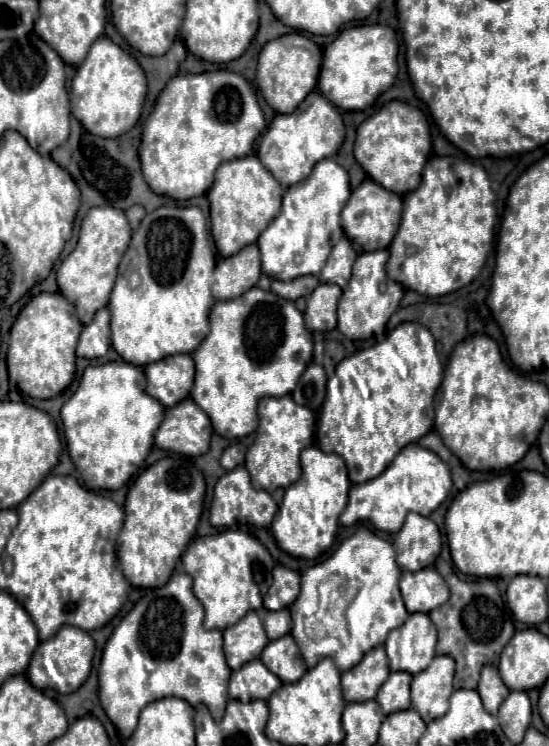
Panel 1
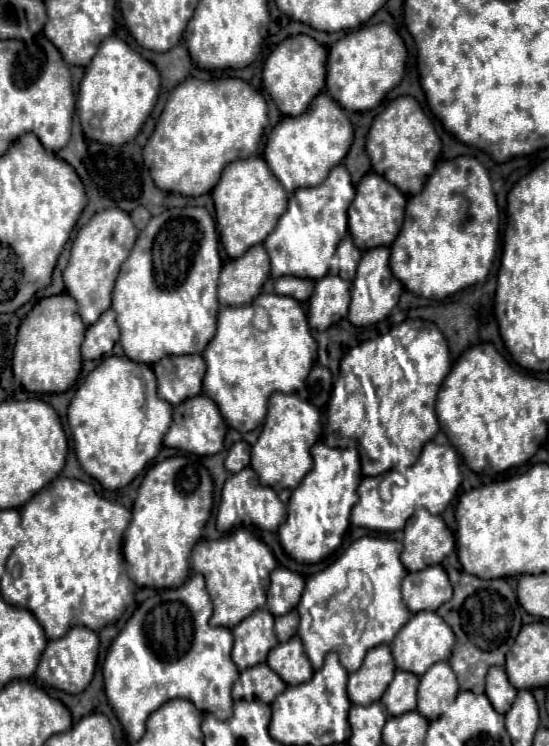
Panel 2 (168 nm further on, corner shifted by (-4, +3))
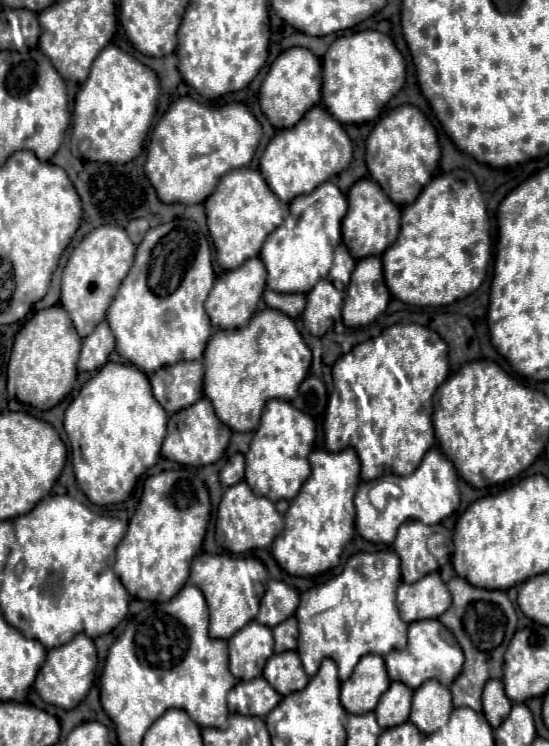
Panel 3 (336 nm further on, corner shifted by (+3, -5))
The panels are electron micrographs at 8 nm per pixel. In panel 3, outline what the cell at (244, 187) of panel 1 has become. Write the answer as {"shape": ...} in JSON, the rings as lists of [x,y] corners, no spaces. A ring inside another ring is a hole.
{"shape":[[[238,168],[222,176],[214,194],[204,202],[208,216],[208,230],[216,248],[216,262],[224,270],[238,268],[244,260],[258,256],[266,236],[282,224],[288,213],[288,206],[283,204],[274,192],[270,192],[258,170]]]}

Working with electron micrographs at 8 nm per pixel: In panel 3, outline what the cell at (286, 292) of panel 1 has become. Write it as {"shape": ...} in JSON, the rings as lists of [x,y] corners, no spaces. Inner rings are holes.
{"shape":[[[268,288],[264,292],[264,300],[270,308],[278,308],[278,312],[286,312],[286,316],[290,318],[298,318],[306,306],[304,294],[278,294],[278,292],[270,292]]]}

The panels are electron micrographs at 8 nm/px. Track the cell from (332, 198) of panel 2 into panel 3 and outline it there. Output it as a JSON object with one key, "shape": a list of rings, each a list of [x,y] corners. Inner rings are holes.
{"shape":[[[326,182],[320,184],[314,192],[306,194],[306,196],[298,196],[292,200],[290,204],[290,214],[284,220],[284,224],[280,228],[276,228],[264,242],[260,258],[268,270],[268,280],[266,286],[274,292],[302,292],[308,294],[310,288],[314,288],[314,284],[322,278],[328,276],[328,270],[332,266],[332,254],[334,248],[340,244],[340,222],[342,216],[346,214],[346,196],[338,190],[338,186],[334,182]]]}

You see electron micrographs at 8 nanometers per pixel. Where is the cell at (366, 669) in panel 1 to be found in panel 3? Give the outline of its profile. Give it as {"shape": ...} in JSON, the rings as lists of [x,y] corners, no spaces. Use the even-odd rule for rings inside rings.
{"shape":[[[366,654],[356,664],[354,674],[342,682],[340,702],[350,714],[372,712],[380,696],[388,690],[390,678],[384,664],[384,682],[382,682],[382,656]]]}

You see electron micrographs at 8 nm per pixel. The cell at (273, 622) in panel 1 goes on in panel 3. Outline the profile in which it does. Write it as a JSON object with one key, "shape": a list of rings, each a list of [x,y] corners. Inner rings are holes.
{"shape":[[[290,616],[290,620],[284,620],[282,624],[274,626],[272,634],[274,634],[274,652],[296,650],[296,646],[298,646],[298,622],[294,616]]]}

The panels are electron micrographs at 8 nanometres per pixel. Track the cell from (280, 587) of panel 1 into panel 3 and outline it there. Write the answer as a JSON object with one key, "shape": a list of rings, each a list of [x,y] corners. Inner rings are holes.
{"shape":[[[270,580],[266,586],[266,594],[260,600],[260,612],[256,620],[260,624],[266,624],[268,628],[274,628],[282,620],[294,616],[298,602],[300,602],[300,596],[294,588],[290,588],[284,582]]]}

